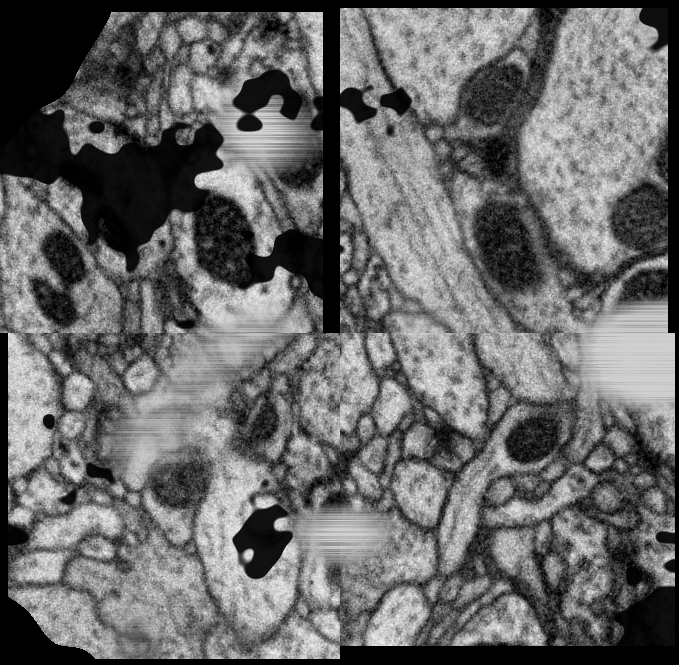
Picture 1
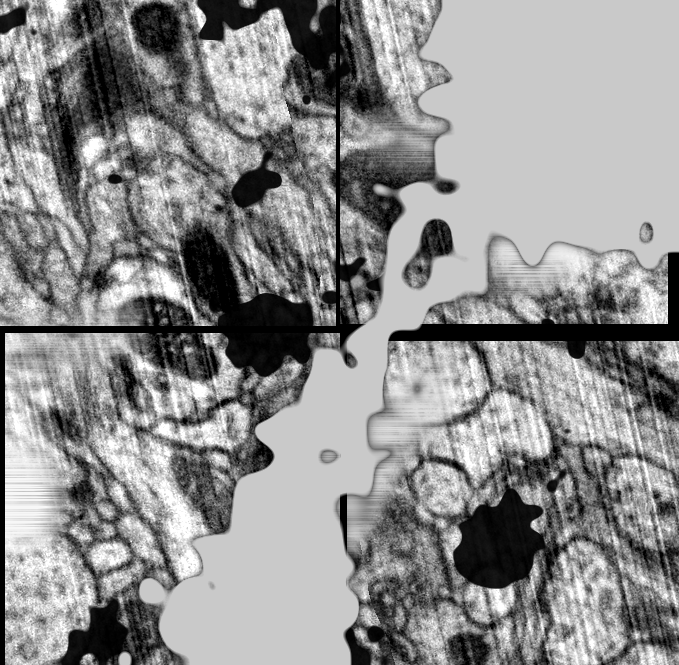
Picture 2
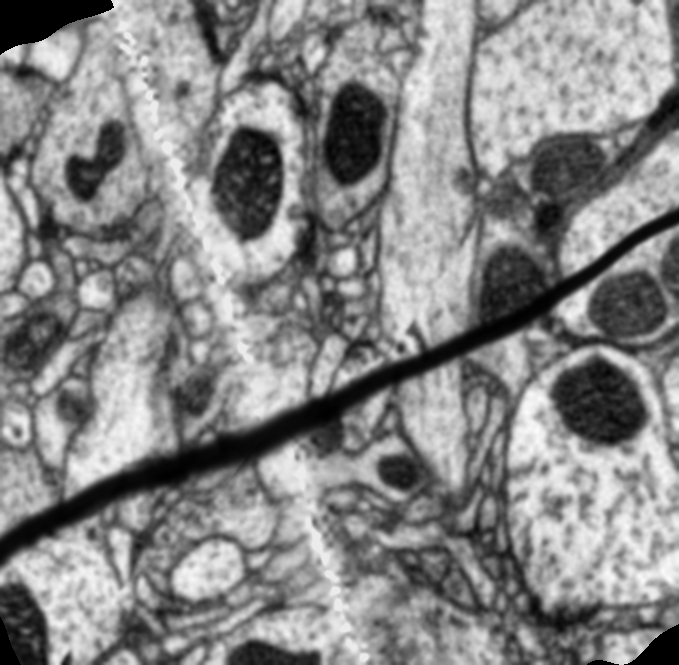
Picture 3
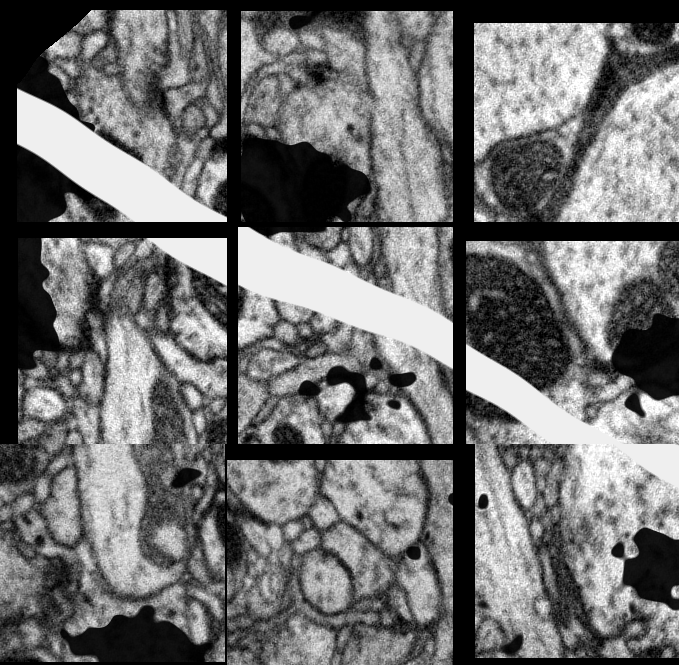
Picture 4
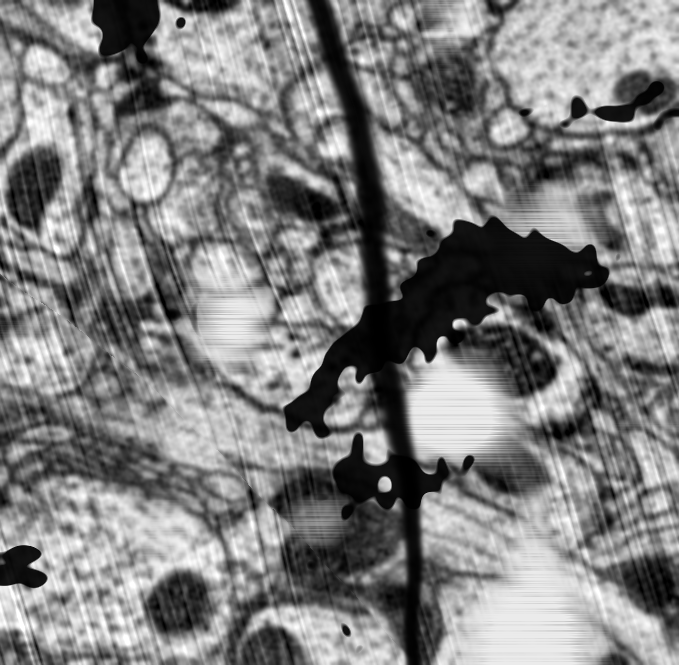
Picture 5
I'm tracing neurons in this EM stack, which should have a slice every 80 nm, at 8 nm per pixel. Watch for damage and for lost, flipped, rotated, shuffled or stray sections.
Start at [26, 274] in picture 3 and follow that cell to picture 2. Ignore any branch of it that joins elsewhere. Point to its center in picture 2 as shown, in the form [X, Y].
[102, 557]

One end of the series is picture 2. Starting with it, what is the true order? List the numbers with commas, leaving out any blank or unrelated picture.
2, 4, 5, 3, 1

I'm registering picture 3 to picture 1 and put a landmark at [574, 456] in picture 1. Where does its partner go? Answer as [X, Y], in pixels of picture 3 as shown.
[435, 509]

